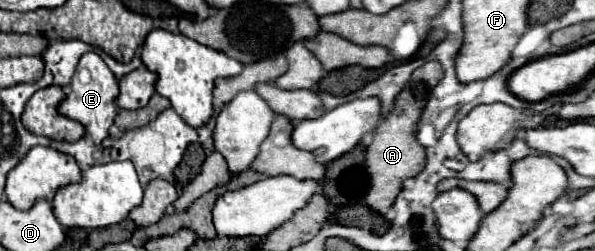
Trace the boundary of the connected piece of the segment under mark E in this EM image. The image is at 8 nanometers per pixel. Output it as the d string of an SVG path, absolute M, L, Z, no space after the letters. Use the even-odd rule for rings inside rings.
M87 52L79 60L75 74L71 78L71 92L65 96L65 100L59 104L59 112L71 120L77 120L89 130L89 136L95 144L101 144L109 136L109 128L113 126L113 120L117 116L117 104L115 98L119 96L119 84L113 76L113 72L107 68L107 64L101 60L99 54Z

